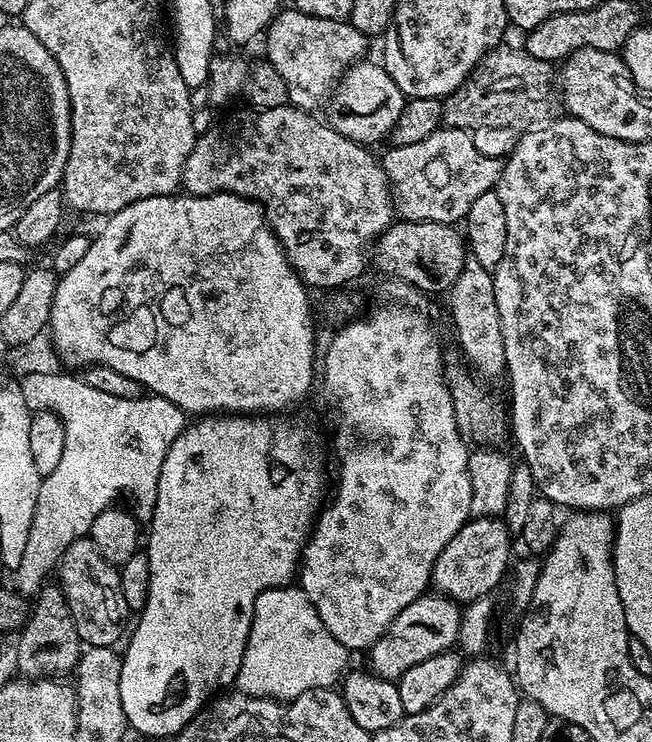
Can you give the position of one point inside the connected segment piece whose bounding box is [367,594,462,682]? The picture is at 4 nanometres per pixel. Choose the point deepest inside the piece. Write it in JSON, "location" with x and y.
{"location":[431,624]}

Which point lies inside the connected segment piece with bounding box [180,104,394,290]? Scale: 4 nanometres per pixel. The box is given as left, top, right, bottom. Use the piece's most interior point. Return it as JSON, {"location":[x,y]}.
{"location":[327,199]}

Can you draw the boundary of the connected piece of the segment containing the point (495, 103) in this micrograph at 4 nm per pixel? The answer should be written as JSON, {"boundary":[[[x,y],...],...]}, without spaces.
{"boundary":[[[523,47],[492,48],[476,64],[476,69],[468,75],[462,86],[454,90],[443,101],[444,124],[449,128],[513,128],[516,134],[523,134],[541,124],[549,124],[562,116],[562,92],[558,87],[558,76],[552,73],[553,65],[547,60],[534,58]]]}

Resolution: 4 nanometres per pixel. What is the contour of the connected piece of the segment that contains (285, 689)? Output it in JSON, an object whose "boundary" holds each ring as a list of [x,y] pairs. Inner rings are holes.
{"boundary":[[[299,586],[268,588],[262,594],[258,594],[254,602],[254,618],[246,650],[242,654],[242,666],[236,675],[235,687],[248,696],[262,696],[281,702],[298,698],[315,688],[335,689],[349,667],[348,656],[349,649],[344,648],[342,642],[338,642],[338,638],[330,634],[330,630],[326,630],[318,610],[310,602],[303,588]]]}

